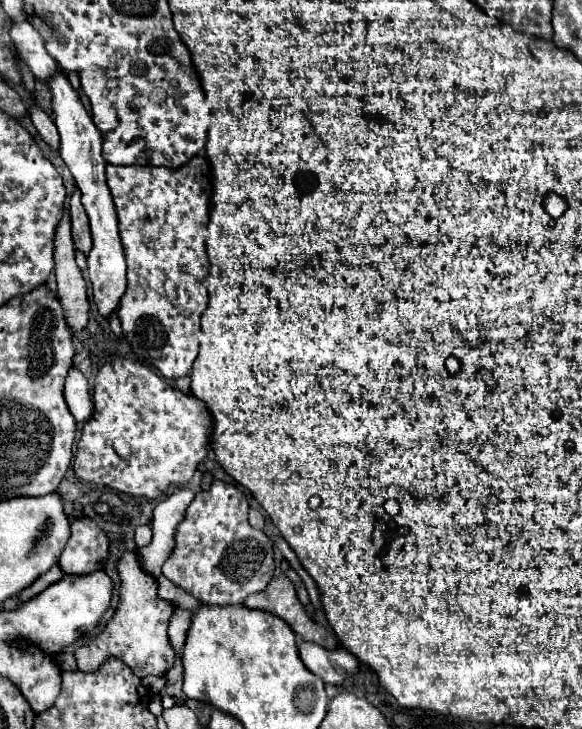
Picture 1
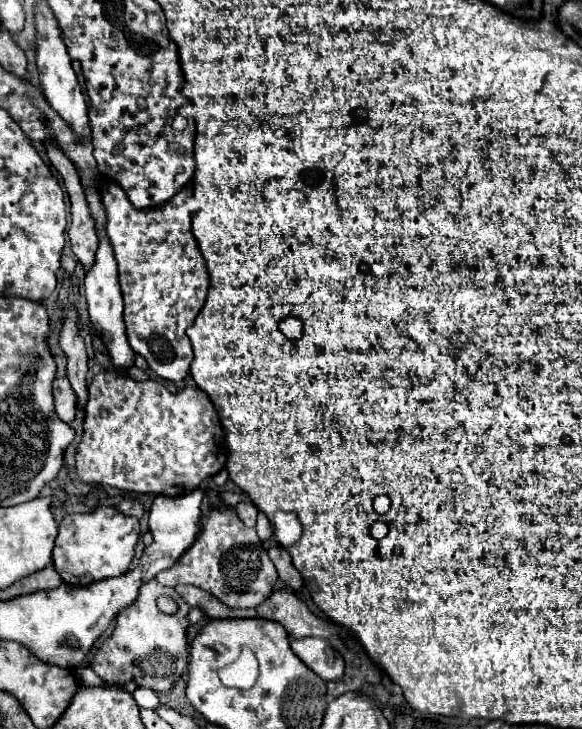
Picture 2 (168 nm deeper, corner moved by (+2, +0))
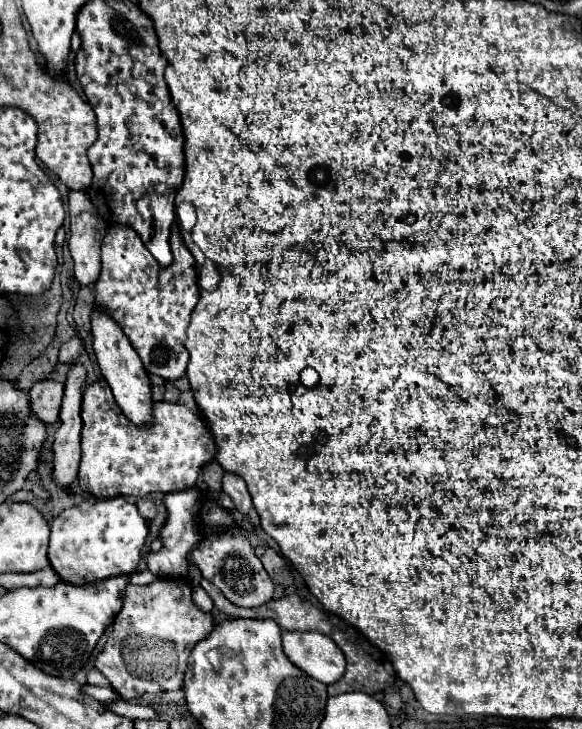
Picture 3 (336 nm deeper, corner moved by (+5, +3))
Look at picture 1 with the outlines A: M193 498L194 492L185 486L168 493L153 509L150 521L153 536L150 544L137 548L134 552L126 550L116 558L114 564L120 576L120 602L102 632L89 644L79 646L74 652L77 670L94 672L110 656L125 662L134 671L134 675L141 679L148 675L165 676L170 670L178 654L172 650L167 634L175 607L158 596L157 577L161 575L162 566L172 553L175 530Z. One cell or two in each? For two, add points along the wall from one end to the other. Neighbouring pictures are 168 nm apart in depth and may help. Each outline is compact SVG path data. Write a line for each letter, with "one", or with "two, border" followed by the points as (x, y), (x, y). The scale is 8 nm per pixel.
A: two, border (137, 551), (136, 554), (140, 566), (157, 576)

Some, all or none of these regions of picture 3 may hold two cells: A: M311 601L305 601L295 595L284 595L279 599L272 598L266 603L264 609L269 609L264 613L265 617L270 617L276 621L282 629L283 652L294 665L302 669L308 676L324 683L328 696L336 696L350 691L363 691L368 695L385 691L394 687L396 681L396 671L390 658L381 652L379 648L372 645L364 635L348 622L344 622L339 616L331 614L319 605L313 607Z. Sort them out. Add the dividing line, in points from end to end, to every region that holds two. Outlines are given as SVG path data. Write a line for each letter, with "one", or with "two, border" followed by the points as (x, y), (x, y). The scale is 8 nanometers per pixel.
A: two, border (283, 631), (322, 632), (337, 645), (345, 656), (344, 671), (335, 682), (326, 686)

